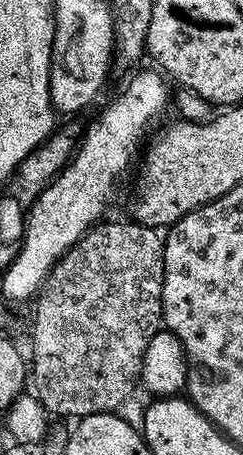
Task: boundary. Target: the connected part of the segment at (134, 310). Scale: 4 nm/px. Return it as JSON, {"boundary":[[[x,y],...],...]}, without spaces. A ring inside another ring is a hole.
{"boundary":[[[100,222],[92,226],[73,247],[64,254],[47,275],[47,281],[39,290],[34,301],[35,325],[31,328],[31,348],[35,351],[33,360],[33,384],[36,384],[39,401],[47,407],[48,413],[55,416],[75,416],[82,418],[98,412],[115,412],[126,402],[140,383],[143,375],[143,355],[149,350],[149,342],[161,331],[163,324],[163,242],[164,237],[154,227],[147,227],[136,222],[129,224],[107,224]]]}

